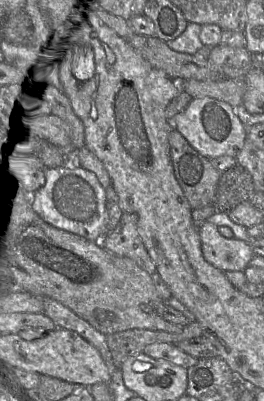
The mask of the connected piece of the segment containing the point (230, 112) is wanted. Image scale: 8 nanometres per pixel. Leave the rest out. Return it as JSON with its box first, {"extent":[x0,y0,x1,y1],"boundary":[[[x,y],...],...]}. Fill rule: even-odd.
{"extent":[172,97,248,159],"boundary":[[[211,97],[193,98],[188,106],[173,118],[172,125],[196,151],[208,159],[221,156],[236,157],[244,146],[248,131],[230,104]]]}

